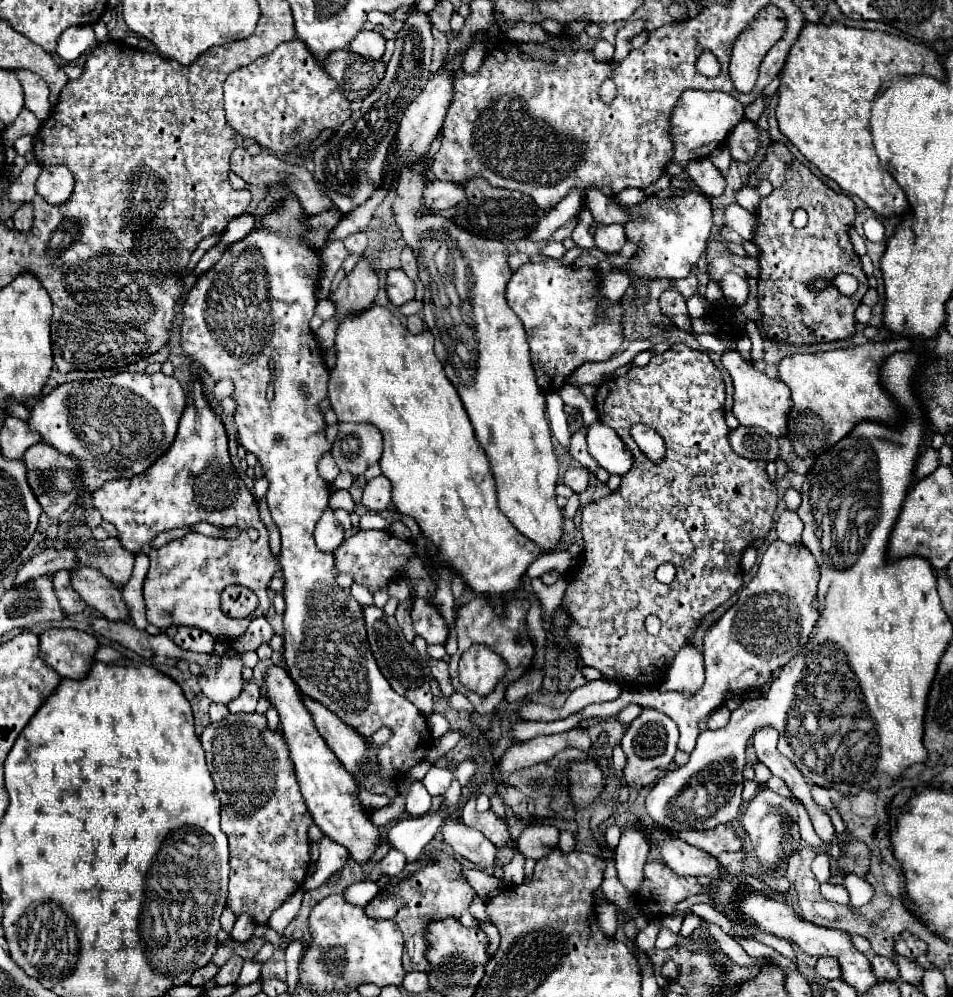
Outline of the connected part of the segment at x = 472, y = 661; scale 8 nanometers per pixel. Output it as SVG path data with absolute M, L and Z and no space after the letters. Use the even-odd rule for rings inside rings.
M483 644L471 646L459 660L459 682L479 696L491 694L505 674L507 662Z

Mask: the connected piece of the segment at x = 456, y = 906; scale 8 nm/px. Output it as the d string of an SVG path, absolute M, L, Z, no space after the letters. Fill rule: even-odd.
M435 850L433 864L427 864L413 872L411 876L403 878L395 886L381 888L379 894L365 906L365 914L369 914L375 920L393 920L405 940L405 952L403 952L403 968L405 972L429 972L431 964L427 960L427 926L429 922L441 920L441 918L455 918L459 920L465 910L469 910L471 902L475 900L477 892L471 888L471 884L465 880L463 864L453 858L451 854L443 850Z

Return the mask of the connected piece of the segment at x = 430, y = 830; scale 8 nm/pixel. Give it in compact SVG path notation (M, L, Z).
M427 812L425 816L417 818L403 818L395 826L391 826L385 844L391 850L399 850L401 854L405 854L407 862L411 864L423 854L425 846L435 838L441 822L443 816L439 812Z

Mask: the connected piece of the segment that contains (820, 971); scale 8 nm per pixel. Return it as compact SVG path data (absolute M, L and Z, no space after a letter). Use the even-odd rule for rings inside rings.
M819 958L815 964L815 972L825 980L841 978L841 968L839 968L839 962L835 962L835 958Z

